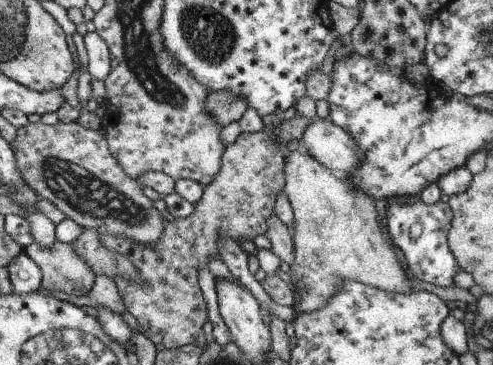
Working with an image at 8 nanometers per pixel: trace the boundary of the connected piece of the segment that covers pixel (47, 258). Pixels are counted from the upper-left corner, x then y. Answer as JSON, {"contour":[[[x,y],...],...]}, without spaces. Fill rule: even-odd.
{"contour":[[[56,241],[52,248],[32,242],[24,249],[26,255],[40,267],[41,287],[52,292],[86,296],[94,286],[95,276],[76,250],[73,243]]]}

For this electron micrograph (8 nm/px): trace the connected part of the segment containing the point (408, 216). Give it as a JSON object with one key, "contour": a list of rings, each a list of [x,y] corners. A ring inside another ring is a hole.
{"contour":[[[390,198],[388,201],[388,234],[391,244],[400,254],[403,268],[412,278],[436,284],[436,286],[452,286],[454,276],[461,268],[448,246],[448,231],[451,227],[453,212],[447,202],[436,202],[436,204],[424,204],[418,202],[404,202],[404,200]]]}

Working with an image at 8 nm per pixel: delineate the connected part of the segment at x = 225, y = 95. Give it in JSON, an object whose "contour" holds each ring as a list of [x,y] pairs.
{"contour":[[[228,90],[212,91],[206,98],[208,114],[222,127],[239,122],[248,107],[246,98],[240,98]]]}

